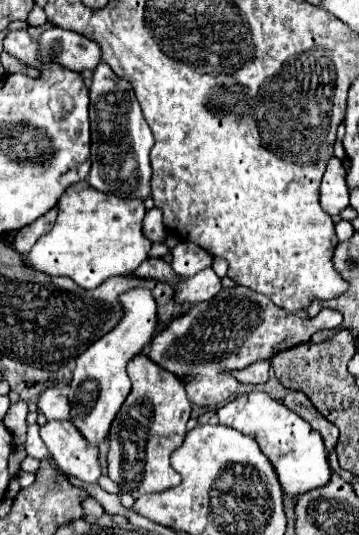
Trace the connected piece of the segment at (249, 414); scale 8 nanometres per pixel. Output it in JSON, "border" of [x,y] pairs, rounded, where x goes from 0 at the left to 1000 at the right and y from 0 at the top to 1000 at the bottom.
{"border":[[[702,729],[691,736],[669,736],[613,759],[602,774],[613,793],[657,800],[685,815],[702,815],[724,830],[730,845],[758,860],[797,927],[830,931],[836,923],[919,901],[925,882],[908,856],[908,841],[897,834],[897,815],[869,804],[869,796],[847,789],[847,781],[825,778],[825,770],[813,770],[780,748],[758,744],[747,733]]]}

